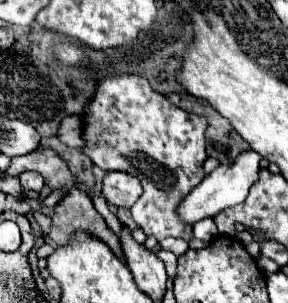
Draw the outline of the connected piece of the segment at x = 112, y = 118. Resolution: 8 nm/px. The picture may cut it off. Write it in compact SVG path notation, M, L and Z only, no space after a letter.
M124 74L114 80L106 78L98 84L94 100L84 110L84 120L86 120L86 126L84 126L82 138L86 142L86 146L84 146L86 156L90 156L90 160L106 172L122 170L128 174L136 174L140 178L140 182L144 186L144 194L132 206L132 218L144 230L144 234L156 236L158 240L174 236L174 238L182 238L182 240L190 242L194 238L192 226L182 226L182 222L178 222L176 208L180 206L182 198L186 198L186 194L190 190L194 190L194 186L198 186L198 182L202 182L202 178L206 176L204 168L202 168L204 160L208 158L206 138L204 138L206 118L200 118L190 112L186 114L184 110L176 108L174 104L168 102L166 96L154 92L146 78Z

